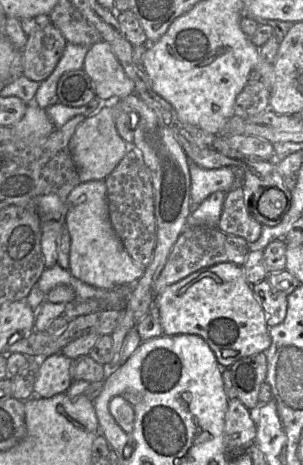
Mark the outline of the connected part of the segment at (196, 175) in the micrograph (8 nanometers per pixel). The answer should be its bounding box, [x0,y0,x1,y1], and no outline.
[189,160,236,212]

